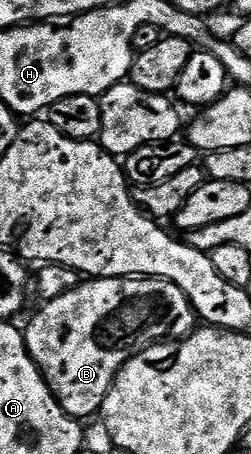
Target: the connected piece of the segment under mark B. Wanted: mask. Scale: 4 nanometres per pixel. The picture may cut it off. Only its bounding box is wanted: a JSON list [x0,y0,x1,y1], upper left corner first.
[23,277,198,421]

